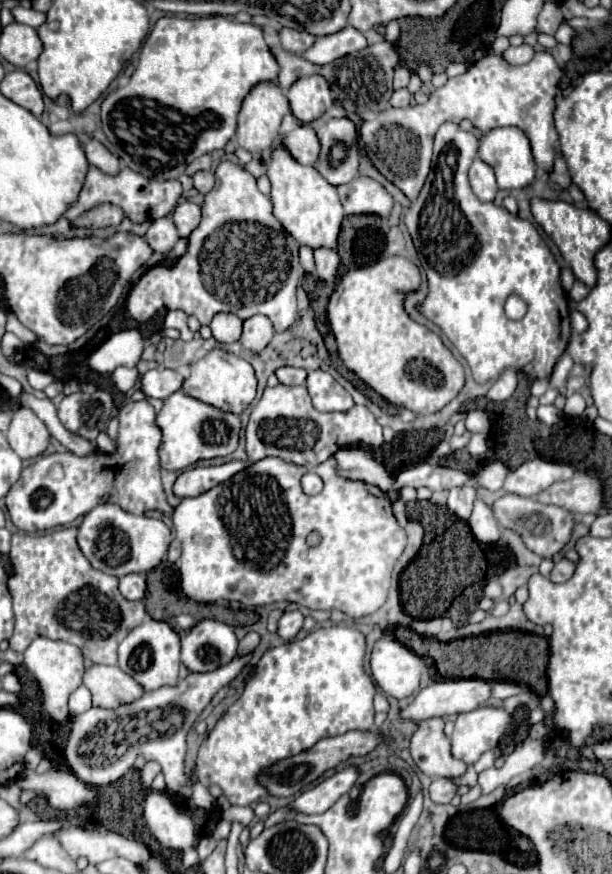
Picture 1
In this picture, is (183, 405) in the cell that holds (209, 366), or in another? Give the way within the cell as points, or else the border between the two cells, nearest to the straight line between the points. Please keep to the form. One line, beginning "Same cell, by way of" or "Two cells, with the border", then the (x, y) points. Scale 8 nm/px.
Two cells, with the border (182, 390), (191, 398), (196, 398), (205, 404), (215, 406), (219, 410), (239, 415)

